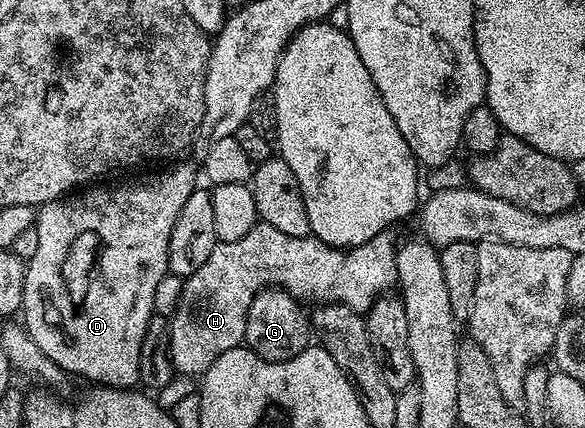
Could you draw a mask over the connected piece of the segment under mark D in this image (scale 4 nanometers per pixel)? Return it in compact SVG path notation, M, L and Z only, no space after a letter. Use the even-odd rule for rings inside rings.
M177 165L174 169L165 169L162 173L153 173L150 177L141 177L138 181L125 181L122 185L101 185L85 187L72 195L66 195L56 201L49 201L40 206L35 213L35 232L37 246L33 254L28 257L25 266L25 282L21 296L21 309L25 318L25 329L35 339L39 351L47 355L66 375L73 373L77 377L86 377L89 383L100 383L110 389L131 389L140 382L139 351L143 343L143 335L147 335L149 321L154 317L153 304L155 303L155 287L169 273L169 244L171 231L175 231L175 219L179 219L179 211L183 211L183 203L191 199L193 190L199 181L199 173L189 165Z

